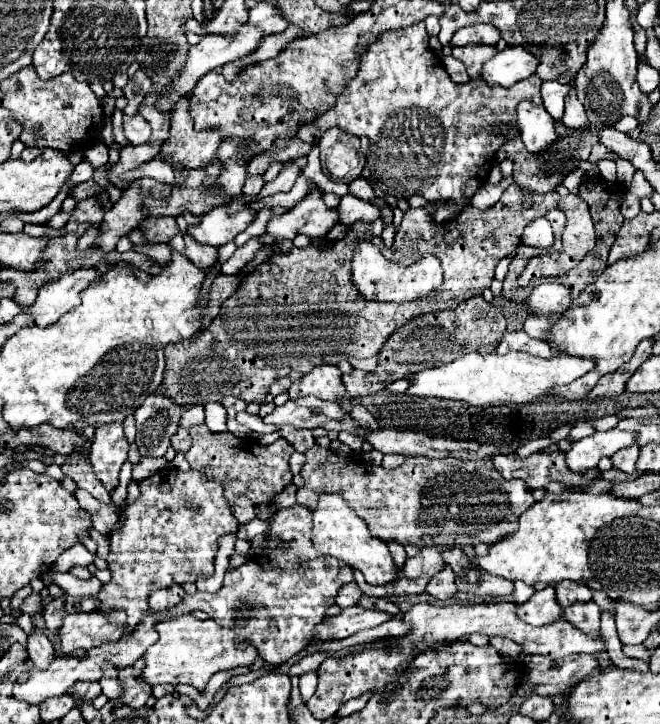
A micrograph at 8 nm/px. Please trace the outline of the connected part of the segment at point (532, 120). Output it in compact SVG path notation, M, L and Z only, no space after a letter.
M529 99L517 105L517 127L529 151L547 149L547 145L555 141L555 129L553 129L551 115L543 109L543 105L535 105Z

